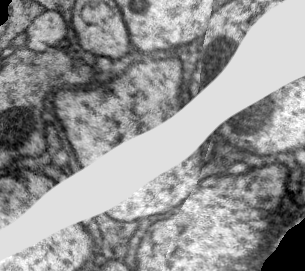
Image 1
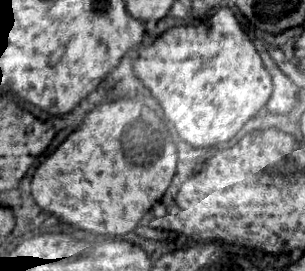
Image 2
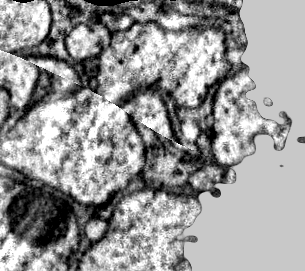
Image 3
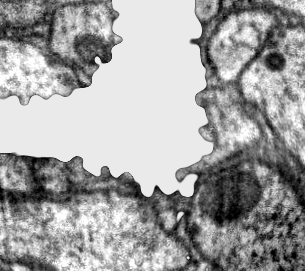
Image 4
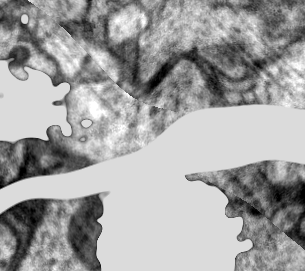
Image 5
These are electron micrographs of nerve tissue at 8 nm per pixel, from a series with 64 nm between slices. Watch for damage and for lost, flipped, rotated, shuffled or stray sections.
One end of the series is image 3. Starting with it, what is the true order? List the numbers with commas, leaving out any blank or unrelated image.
3, 5, 4, 1, 2

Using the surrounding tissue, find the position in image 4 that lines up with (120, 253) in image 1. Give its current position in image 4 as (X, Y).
(71, 175)

